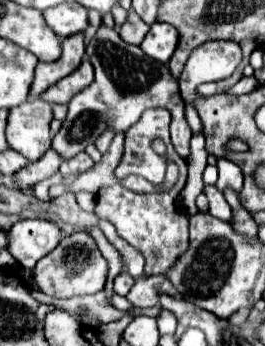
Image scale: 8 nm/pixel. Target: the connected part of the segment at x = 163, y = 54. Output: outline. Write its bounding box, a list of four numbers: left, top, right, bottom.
[140,23,178,63]

